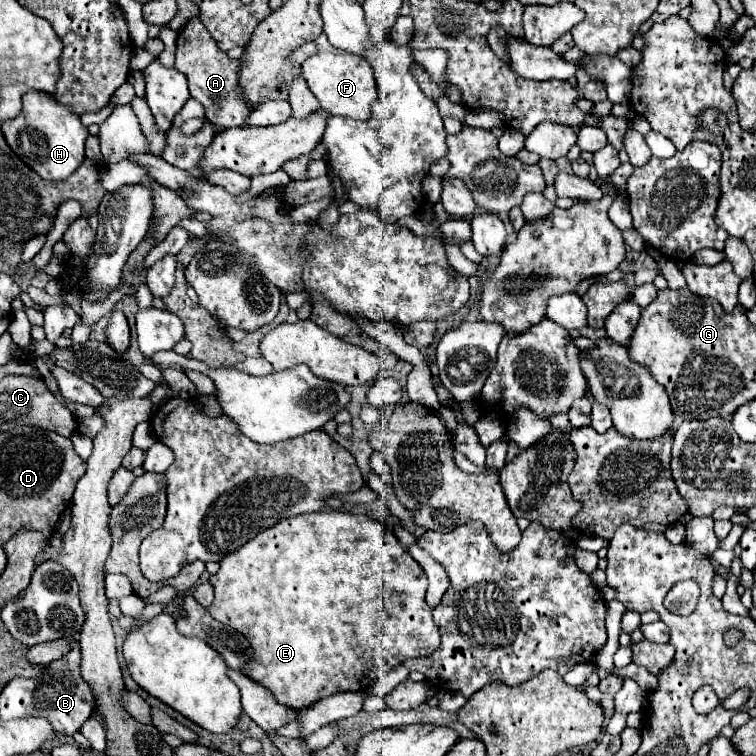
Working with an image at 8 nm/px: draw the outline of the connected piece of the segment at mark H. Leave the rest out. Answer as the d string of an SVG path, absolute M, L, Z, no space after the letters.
M39 91L25 93L23 111L13 119L3 121L1 131L7 137L9 147L19 153L31 169L49 181L65 181L85 161L85 141L89 137L89 129L81 123L81 117L77 113L69 113L55 95Z

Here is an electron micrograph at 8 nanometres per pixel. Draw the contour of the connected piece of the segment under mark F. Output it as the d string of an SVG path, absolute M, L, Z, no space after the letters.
M323 33L313 43L317 45L317 53L301 65L301 75L307 81L311 93L317 97L321 109L331 115L367 121L371 117L371 107L377 101L377 85L371 65L363 57L355 57L331 47Z

